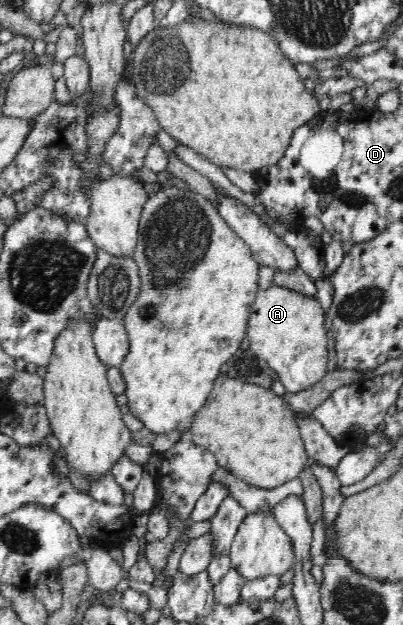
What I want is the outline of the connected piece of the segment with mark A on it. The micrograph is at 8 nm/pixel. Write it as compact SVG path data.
M274 284L260 290L251 306L246 336L248 350L278 372L278 380L287 392L302 392L328 372L328 330L324 326L324 310L316 297Z

